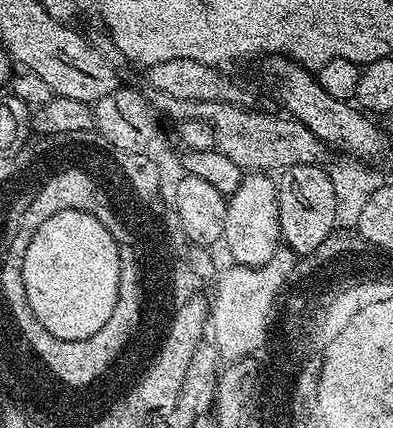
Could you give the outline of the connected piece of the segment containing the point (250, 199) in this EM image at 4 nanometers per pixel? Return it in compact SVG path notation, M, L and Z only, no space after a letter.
M248 173L242 184L234 194L227 198L227 211L225 212L225 228L223 229L222 245L227 245L231 253L230 261L236 266L261 266L272 261L275 249L281 246L279 232L279 195L274 181L271 182L266 173Z

